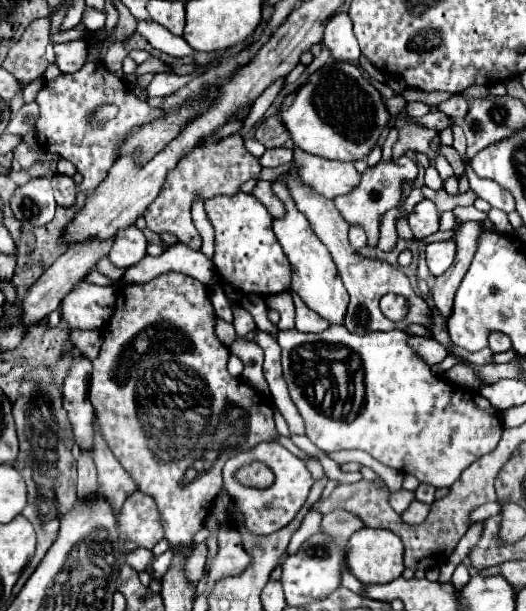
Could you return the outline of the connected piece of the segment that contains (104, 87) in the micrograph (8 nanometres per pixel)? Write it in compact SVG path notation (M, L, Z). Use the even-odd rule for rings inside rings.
M93 31L87 35L89 49L95 53L87 55L85 65L77 73L63 73L53 81L47 81L43 89L37 93L37 105L39 105L39 119L37 119L37 141L41 149L49 153L57 153L63 159L71 161L77 171L83 175L83 181L79 185L81 193L91 195L93 189L101 183L103 177L107 177L107 171L111 169L115 161L115 151L123 135L127 135L131 129L153 121L155 117L163 115L163 109L153 109L145 101L137 99L133 93L127 91L121 79L111 75L105 65L97 61L97 51L107 39L105 31ZM101 105L117 105L119 113L115 119L103 121L99 125L91 123L91 115Z

